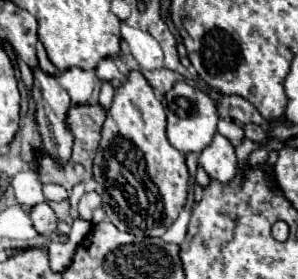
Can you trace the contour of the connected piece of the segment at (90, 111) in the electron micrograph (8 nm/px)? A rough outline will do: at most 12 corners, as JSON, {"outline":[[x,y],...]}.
{"outline":[[72,106],[72,158],[62,168],[40,152],[38,178],[70,190],[92,178],[106,112]]}

